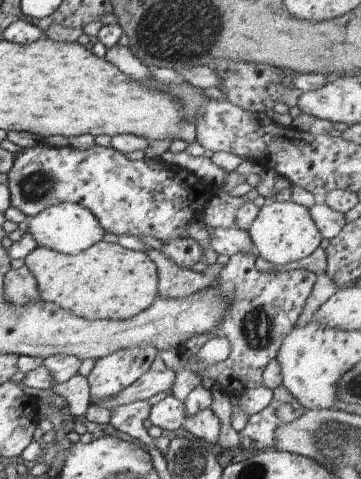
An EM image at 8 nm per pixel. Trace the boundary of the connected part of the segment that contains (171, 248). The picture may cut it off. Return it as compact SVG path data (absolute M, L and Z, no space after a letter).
M188 236L165 243L160 252L165 255L165 259L171 259L177 267L191 270L196 263L205 260L204 255L207 251L209 249L204 249L198 241Z

